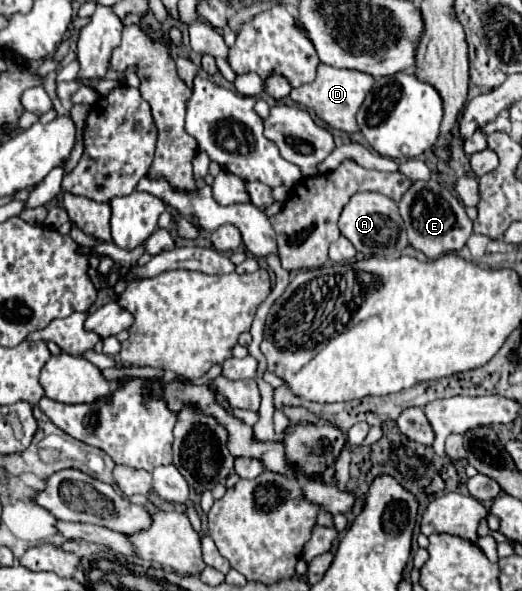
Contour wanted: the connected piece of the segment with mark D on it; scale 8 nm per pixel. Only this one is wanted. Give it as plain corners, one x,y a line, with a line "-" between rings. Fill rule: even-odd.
321,64
317,68
317,78
311,84
293,88
289,96
293,102
315,110
317,116
323,122
327,122
329,126
343,130
343,132
357,132
355,116
357,116
357,110
363,104
363,100
373,84
375,84
375,78
371,74
363,74
359,70
341,70
341,68

